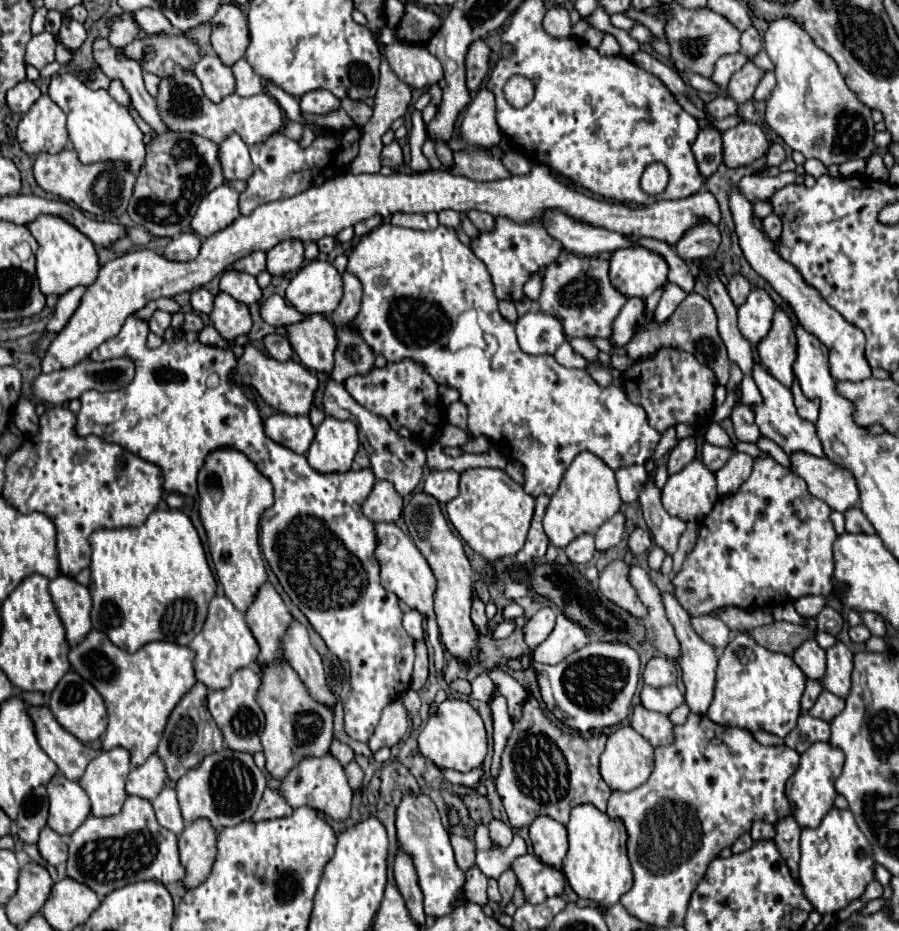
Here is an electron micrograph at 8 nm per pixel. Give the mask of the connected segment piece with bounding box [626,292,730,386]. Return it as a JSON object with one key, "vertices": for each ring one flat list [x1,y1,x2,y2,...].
{"vertices":[[696,292,688,294,686,300,678,306,678,310,674,312,674,316,662,324,662,326,654,326,652,322,638,330,636,336,626,344,626,352,630,354,632,360,644,360,644,358,650,358,654,356,658,350,662,348,676,348,676,350,684,350,692,356,696,356,696,360,708,368,714,370,716,378,718,378,718,384,726,386,728,384,728,378,730,378,730,360,726,356,726,346,722,344,722,338,718,334,718,328,716,328,716,314,714,314,714,306,698,296]]}

